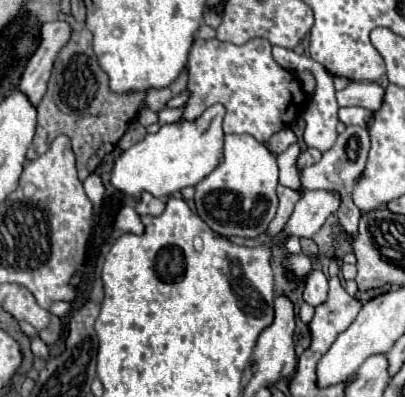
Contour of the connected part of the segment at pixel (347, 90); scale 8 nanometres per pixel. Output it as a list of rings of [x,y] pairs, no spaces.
[[[350,81],[342,91],[336,91],[336,99],[340,107],[358,105],[370,109],[372,113],[380,109],[382,95],[384,89],[378,83],[358,83],[358,81]]]

